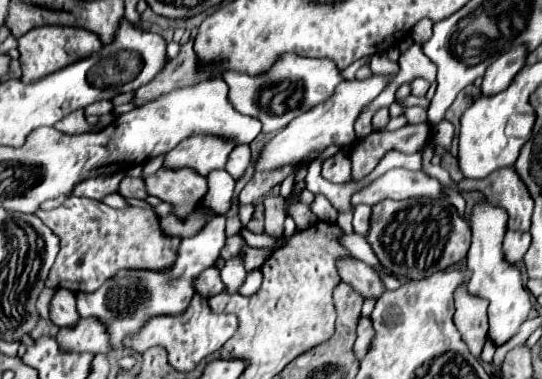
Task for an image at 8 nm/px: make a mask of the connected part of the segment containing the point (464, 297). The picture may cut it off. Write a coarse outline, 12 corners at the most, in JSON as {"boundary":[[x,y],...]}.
{"boundary":[[465,283],[455,293],[455,325],[473,357],[487,341],[485,301]]}

